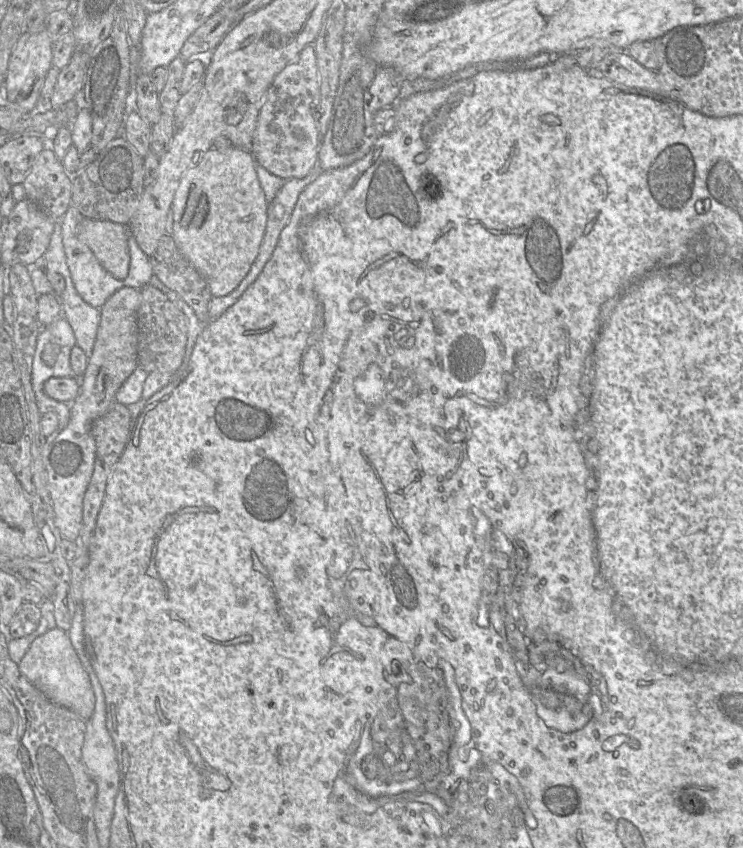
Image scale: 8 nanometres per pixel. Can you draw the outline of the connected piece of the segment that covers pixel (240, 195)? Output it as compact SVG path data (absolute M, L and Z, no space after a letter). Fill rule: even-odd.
M236 146L227 151L211 148L188 169L177 185L171 208L173 238L181 253L206 280L214 297L226 296L238 287L256 260L264 238L268 202L255 166L251 151Z

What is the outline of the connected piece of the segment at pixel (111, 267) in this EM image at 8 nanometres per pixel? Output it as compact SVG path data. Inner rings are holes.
M83 218L78 237L112 276L125 279L129 272L128 226L107 220Z

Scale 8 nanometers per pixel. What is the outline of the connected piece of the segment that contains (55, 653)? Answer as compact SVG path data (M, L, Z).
M54 628L37 637L18 664L18 668L30 683L56 705L70 709L84 721L92 716L95 707L93 687L67 632Z

